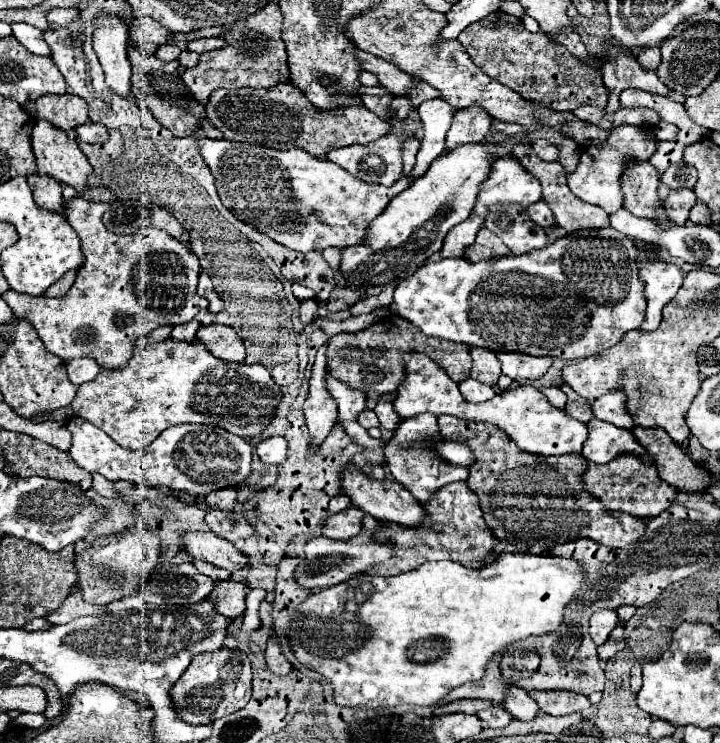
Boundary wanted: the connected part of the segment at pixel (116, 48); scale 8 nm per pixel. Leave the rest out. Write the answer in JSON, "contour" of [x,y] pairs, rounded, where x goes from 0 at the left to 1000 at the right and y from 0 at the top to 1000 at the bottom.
{"contour":[[[138,17],[129,44],[129,66],[146,96],[149,114],[168,131],[182,128],[182,87],[176,79],[176,31],[165,20]]]}

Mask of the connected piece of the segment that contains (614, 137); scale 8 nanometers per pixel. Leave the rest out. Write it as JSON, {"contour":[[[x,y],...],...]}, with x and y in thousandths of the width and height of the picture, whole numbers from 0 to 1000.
{"contour":[[[860,168],[846,176],[843,192],[835,195],[815,195],[807,203],[801,227],[788,236],[788,249],[799,265],[813,273],[835,279],[840,287],[854,287],[865,279],[865,260],[863,260],[863,236],[874,219],[882,217],[901,217],[904,209],[913,203],[913,187],[901,179],[893,179],[888,171],[879,168]]]}

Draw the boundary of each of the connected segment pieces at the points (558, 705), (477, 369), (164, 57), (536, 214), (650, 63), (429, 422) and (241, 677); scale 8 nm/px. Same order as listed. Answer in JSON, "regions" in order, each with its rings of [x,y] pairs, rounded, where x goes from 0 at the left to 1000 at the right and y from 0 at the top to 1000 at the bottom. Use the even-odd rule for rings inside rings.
{"regions":[[[[738,930],[735,933],[749,954],[760,962],[793,962],[799,957],[810,957],[821,952],[815,935],[807,933],[788,933],[788,930]]],[[[651,467],[654,475],[654,507],[674,515],[674,518],[688,518],[693,505],[696,505],[696,494],[690,486],[690,478],[679,470],[668,470],[668,467]]],[[[232,58],[232,61],[224,61],[215,74],[218,74],[224,82],[243,82],[243,79],[249,77],[249,71],[251,71],[251,66],[249,66],[246,61]]],[[[746,271],[743,276],[735,276],[735,292],[746,300],[746,303],[751,303],[751,306],[768,306],[771,303],[771,292],[768,292],[768,287],[765,287],[765,281],[757,276],[757,271]]],[[[910,63],[910,66],[893,66],[893,69],[888,69],[888,71],[885,71],[885,79],[888,79],[888,85],[890,85],[896,93],[904,93],[904,96],[910,96],[910,93],[915,90],[915,85],[918,85],[915,63]]],[[[582,556],[576,561],[560,564],[554,569],[554,575],[549,577],[549,585],[543,588],[538,604],[535,604],[535,615],[538,615],[538,629],[543,634],[543,639],[549,642],[549,647],[554,647],[563,658],[568,658],[574,664],[574,669],[579,674],[593,674],[610,655],[629,650],[629,647],[649,647],[651,631],[649,629],[638,629],[638,626],[626,626],[621,620],[615,620],[604,607],[604,596],[613,596],[615,588],[610,583],[610,572],[607,572],[607,559],[601,556]],[[599,618],[607,618],[610,623],[596,623]]],[[[304,873],[276,879],[238,927],[238,938],[249,965],[265,976],[288,976],[304,965],[326,960],[349,941],[349,890],[335,873]]]]}

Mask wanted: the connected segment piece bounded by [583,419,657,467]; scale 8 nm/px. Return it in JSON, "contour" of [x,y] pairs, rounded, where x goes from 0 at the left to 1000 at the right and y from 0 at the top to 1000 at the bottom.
{"contour":[[[821,564],[815,569],[818,585],[815,596],[810,599],[810,612],[824,623],[843,623],[846,618],[854,618],[857,610],[876,610],[888,615],[896,626],[913,626],[910,618],[888,599],[882,585],[871,577],[860,577],[843,567]]]}

